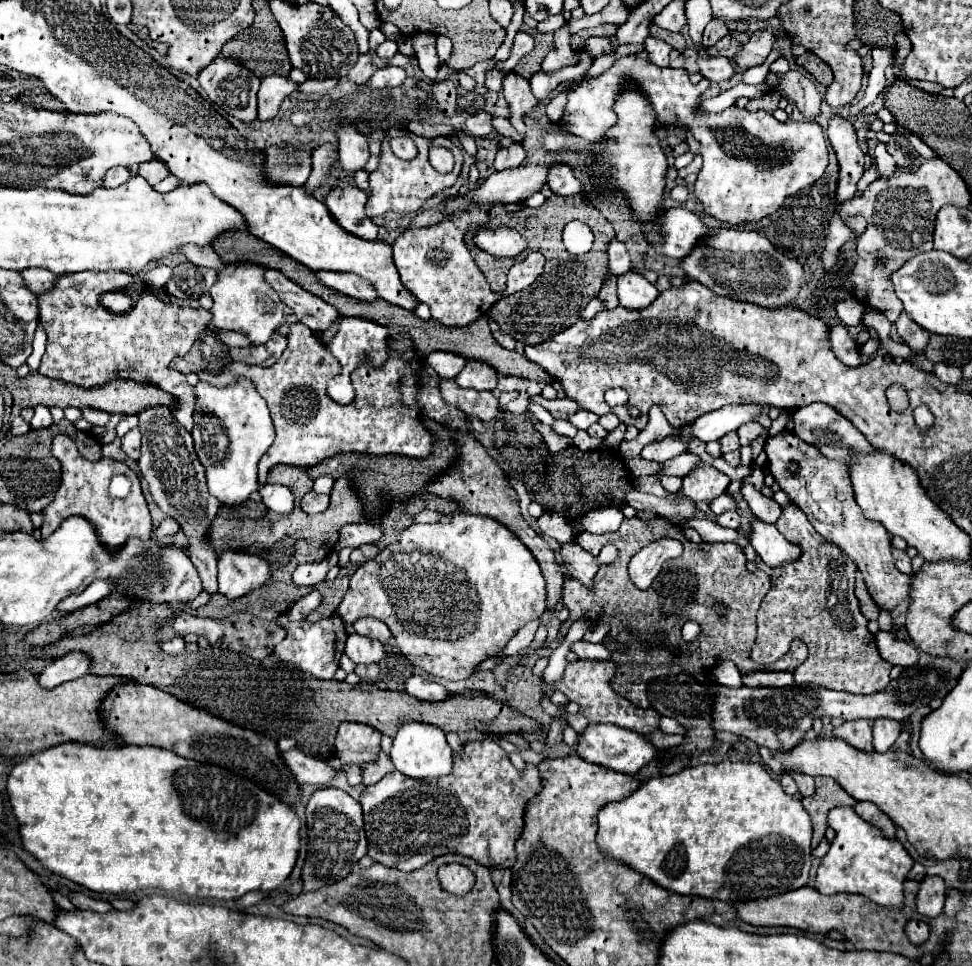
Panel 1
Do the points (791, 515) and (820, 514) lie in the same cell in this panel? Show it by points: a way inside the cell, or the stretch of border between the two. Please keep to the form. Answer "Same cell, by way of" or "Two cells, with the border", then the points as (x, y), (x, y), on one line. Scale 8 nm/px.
Two cells, with the border (791, 502), (796, 503), (806, 513), (814, 529), (824, 539), (838, 545), (842, 551), (846, 552), (846, 555), (849, 555), (854, 560), (858, 573)

